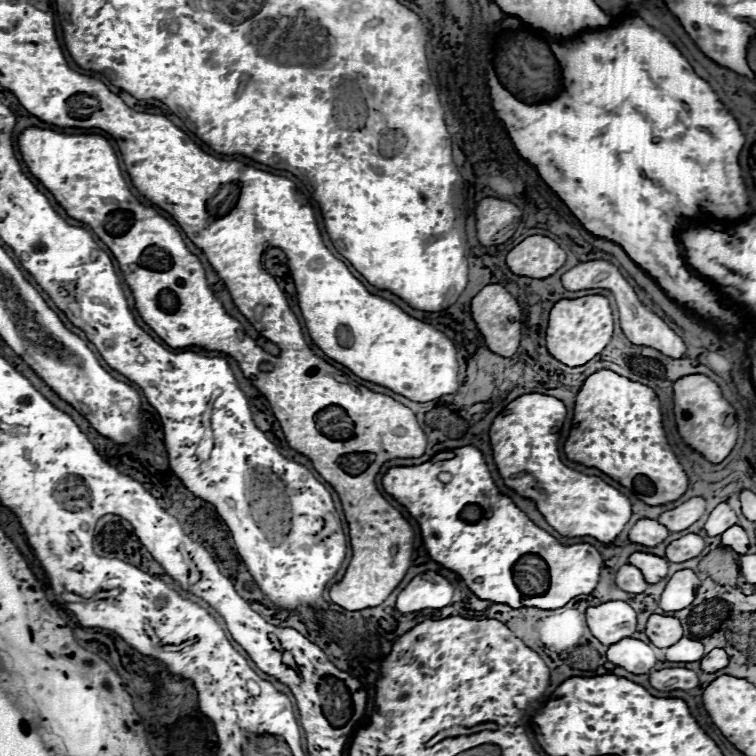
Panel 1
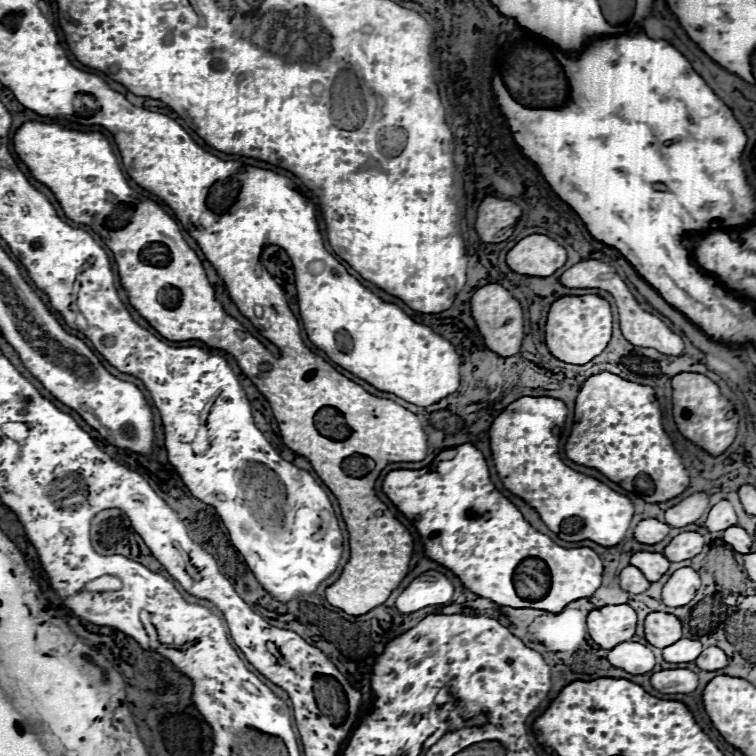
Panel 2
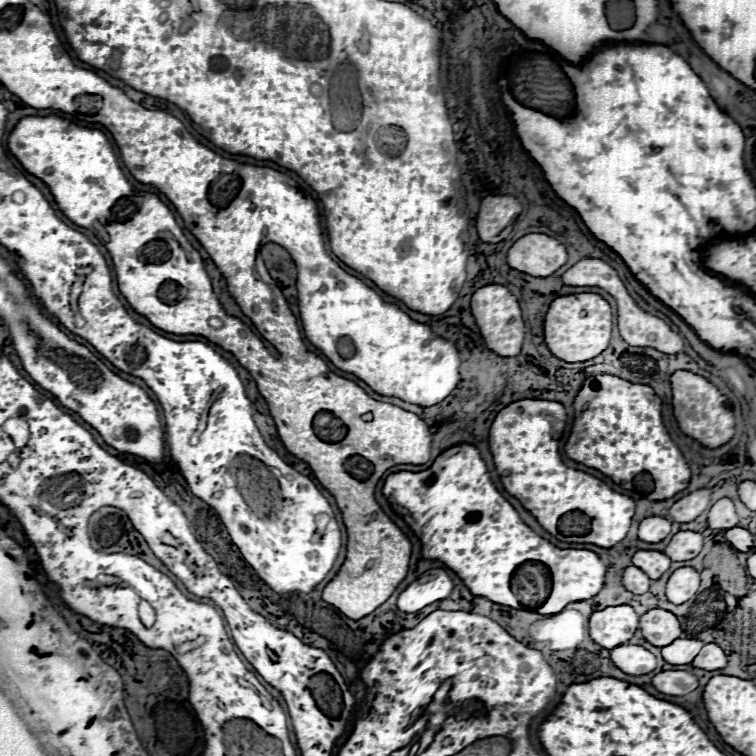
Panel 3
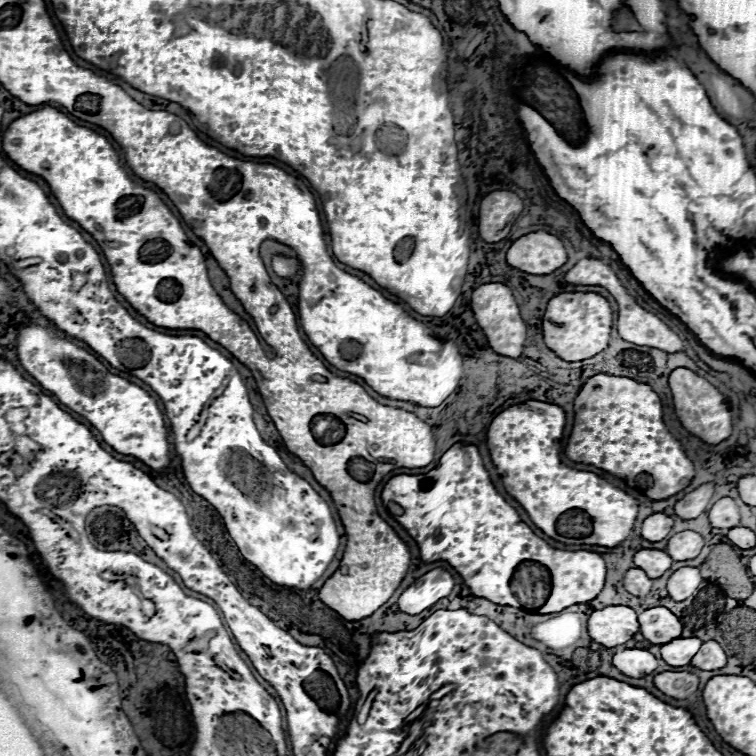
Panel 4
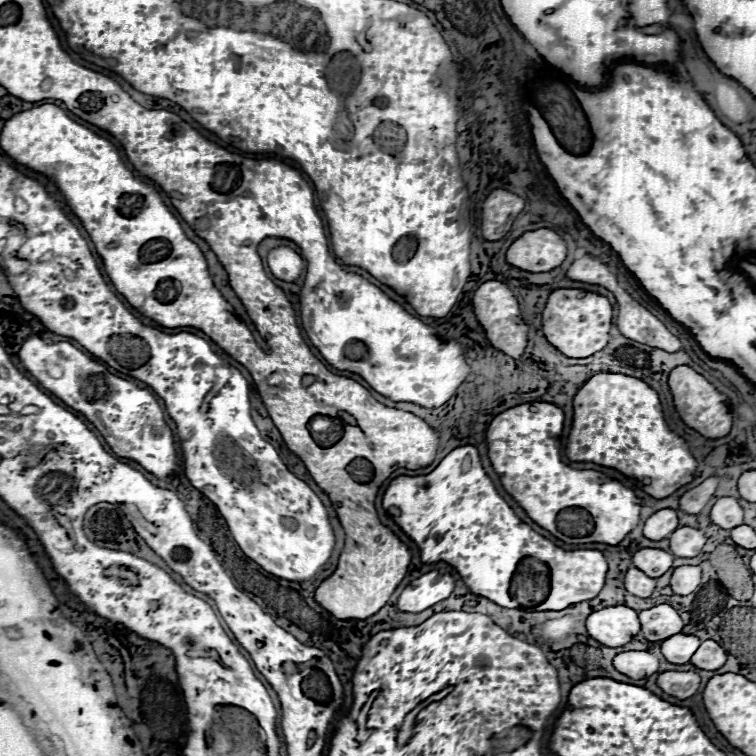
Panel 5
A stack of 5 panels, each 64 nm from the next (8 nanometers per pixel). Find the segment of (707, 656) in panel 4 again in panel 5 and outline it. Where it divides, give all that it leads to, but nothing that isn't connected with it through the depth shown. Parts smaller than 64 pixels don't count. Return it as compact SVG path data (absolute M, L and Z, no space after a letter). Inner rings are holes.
M706 640L694 652L690 662L700 670L718 670L726 662L726 652L714 640Z

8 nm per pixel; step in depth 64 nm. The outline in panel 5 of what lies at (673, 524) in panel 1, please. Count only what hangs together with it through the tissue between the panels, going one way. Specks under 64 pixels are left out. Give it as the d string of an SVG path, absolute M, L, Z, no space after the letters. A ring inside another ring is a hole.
M708 478L704 480L700 486L688 490L682 498L680 498L680 510L686 514L700 514L702 508L708 504L708 500L714 496L714 490L718 486L718 478Z

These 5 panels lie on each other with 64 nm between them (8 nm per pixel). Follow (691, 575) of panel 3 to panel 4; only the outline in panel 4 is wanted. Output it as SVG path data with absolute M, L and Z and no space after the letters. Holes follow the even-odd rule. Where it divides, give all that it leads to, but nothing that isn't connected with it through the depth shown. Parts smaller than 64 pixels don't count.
M684 566L670 576L666 590L672 600L682 602L686 598L694 598L698 594L698 586L700 586L700 570L692 566Z

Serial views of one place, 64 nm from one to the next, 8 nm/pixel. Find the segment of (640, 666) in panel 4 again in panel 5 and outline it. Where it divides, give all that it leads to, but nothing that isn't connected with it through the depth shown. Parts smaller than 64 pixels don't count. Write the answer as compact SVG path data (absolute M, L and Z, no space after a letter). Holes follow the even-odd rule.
M628 650L614 656L614 668L630 678L646 678L658 672L658 658L646 650Z

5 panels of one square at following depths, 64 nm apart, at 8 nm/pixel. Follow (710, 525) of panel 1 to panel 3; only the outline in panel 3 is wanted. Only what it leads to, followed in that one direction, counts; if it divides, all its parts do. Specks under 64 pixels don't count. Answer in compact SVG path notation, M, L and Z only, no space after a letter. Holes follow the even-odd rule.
M722 498L710 508L708 526L712 530L728 530L728 528L738 526L738 514L736 514L736 508L734 508L732 500Z

